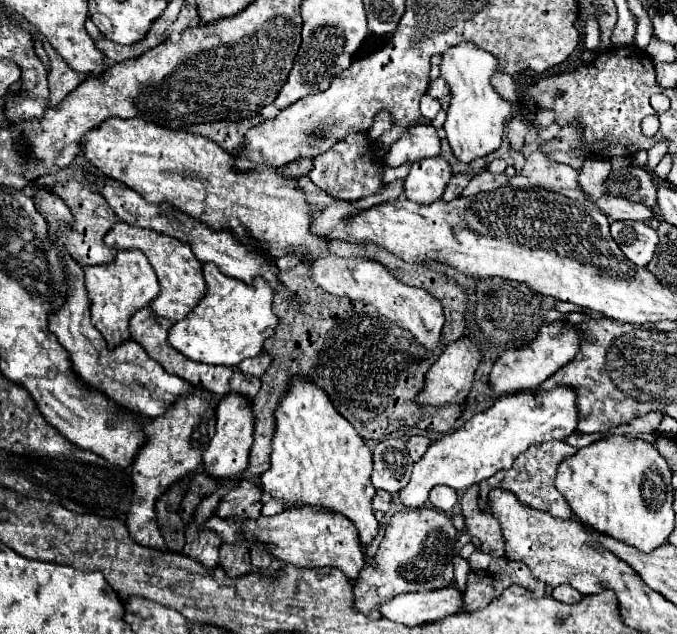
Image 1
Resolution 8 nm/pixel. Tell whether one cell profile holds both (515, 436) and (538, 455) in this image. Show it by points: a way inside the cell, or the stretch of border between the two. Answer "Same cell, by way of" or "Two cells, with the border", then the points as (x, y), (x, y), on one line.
Two cells, with the border (479, 484), (502, 469), (511, 469), (518, 455), (521, 455), (527, 448), (548, 441), (566, 440)

